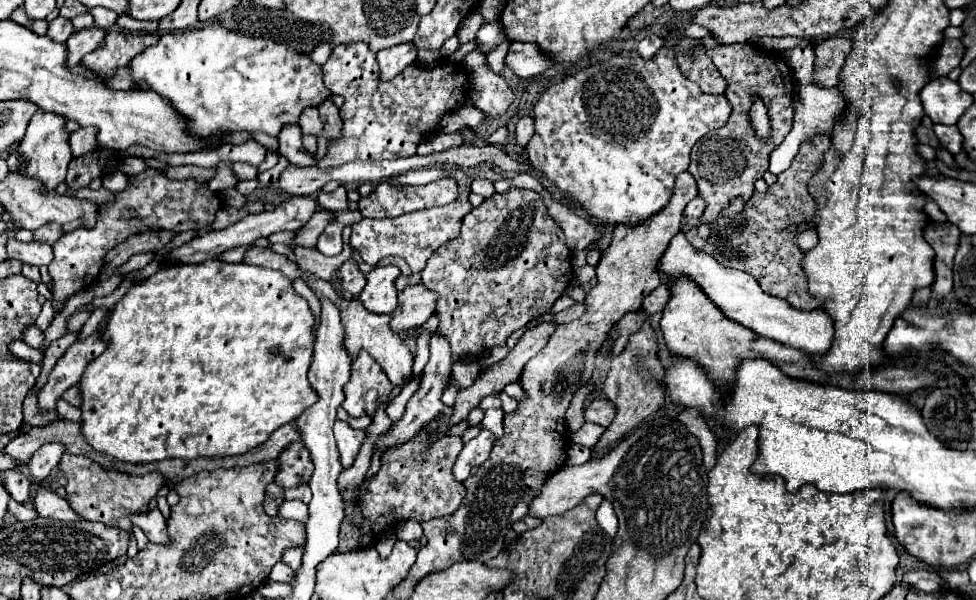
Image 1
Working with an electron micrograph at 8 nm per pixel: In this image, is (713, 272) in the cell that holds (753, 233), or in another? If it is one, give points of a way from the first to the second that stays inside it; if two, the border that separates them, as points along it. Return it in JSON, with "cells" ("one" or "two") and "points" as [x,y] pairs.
{"cells":"two","points":[[685,234],[688,242],[694,248],[707,252],[722,266],[750,273],[750,276],[753,276],[758,281],[762,290],[769,295]]}

